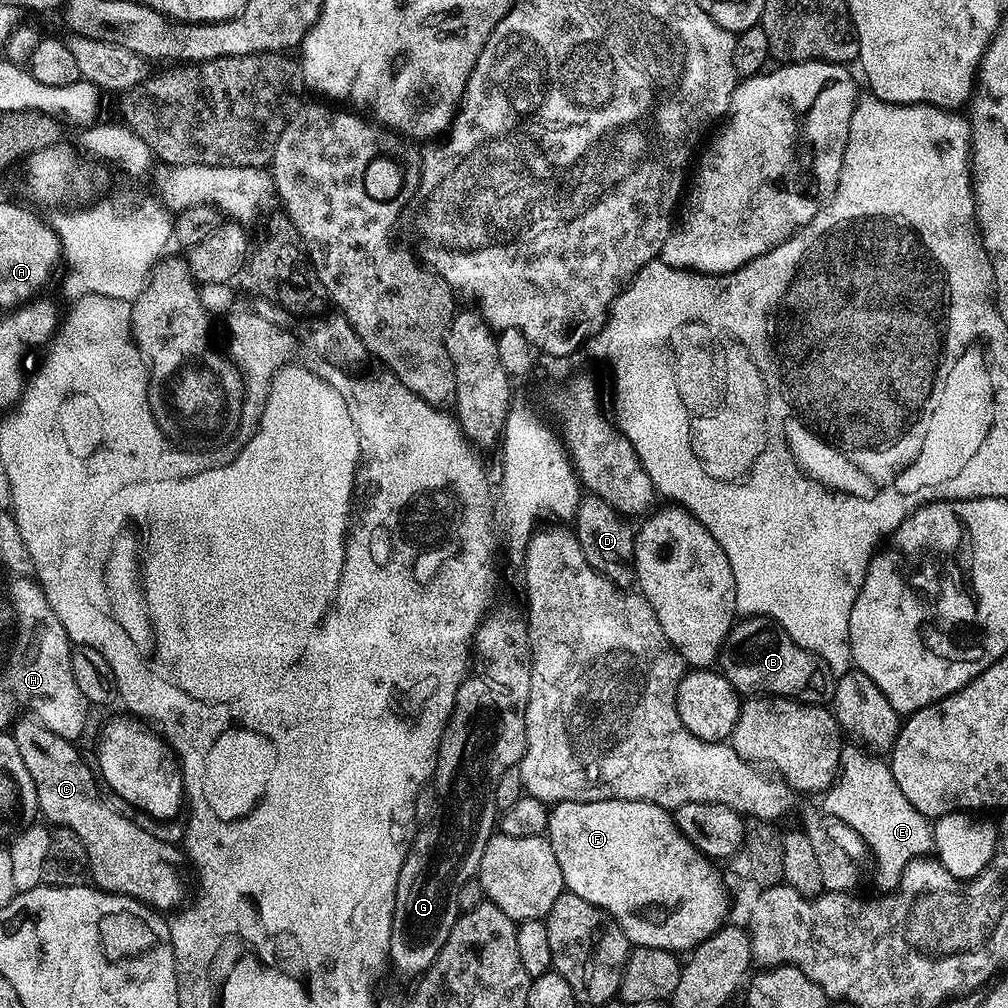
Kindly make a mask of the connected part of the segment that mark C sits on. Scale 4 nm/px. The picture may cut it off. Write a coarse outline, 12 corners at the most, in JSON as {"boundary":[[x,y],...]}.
{"boundary":[[35,718],[10,734],[39,815],[74,830],[91,883],[181,903],[181,849],[104,801],[73,741]]}

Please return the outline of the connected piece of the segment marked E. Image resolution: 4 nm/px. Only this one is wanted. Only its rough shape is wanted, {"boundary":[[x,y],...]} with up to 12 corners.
{"boundary":[[848,743],[825,817],[864,839],[877,889],[933,851],[887,759]]}

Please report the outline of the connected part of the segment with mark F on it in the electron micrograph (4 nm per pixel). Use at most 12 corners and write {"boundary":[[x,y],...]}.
{"boundary":[[562,800],[565,889],[629,945],[687,953],[728,920],[667,808]]}

